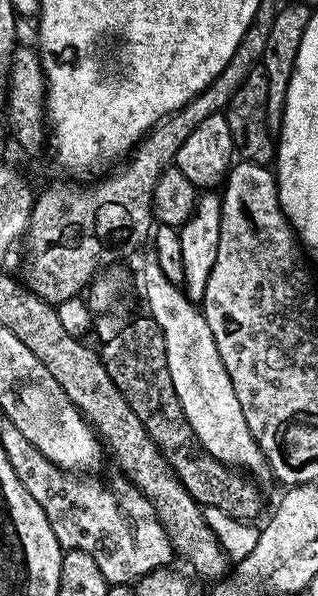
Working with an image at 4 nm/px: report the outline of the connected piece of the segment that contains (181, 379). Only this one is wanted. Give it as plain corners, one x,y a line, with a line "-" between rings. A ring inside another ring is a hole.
146,259
145,264
145,304
148,315
163,330
165,349
167,350
167,370
171,370
171,382
175,386
175,394
179,394
179,402
183,406
183,414
187,414
187,422
191,422
191,430
195,430
195,438
219,462
228,464
230,468
240,469
250,477
270,479
269,463
265,460
263,450
255,442
251,429
247,426
247,418
243,418
243,406
239,406
239,398
235,398
235,386
231,386
231,378
227,378
227,366
223,366
223,358
219,358
219,346
215,346
215,337
211,335
211,326
207,326
204,311
194,301
185,297
184,291
159,270
156,260

